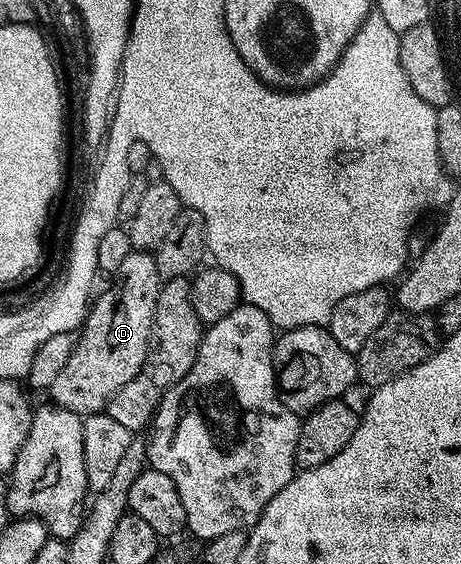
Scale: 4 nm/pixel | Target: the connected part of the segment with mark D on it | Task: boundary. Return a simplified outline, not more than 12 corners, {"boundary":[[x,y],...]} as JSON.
{"boundary":[[133,249],[92,300],[51,388],[104,412],[144,365],[162,284]]}

